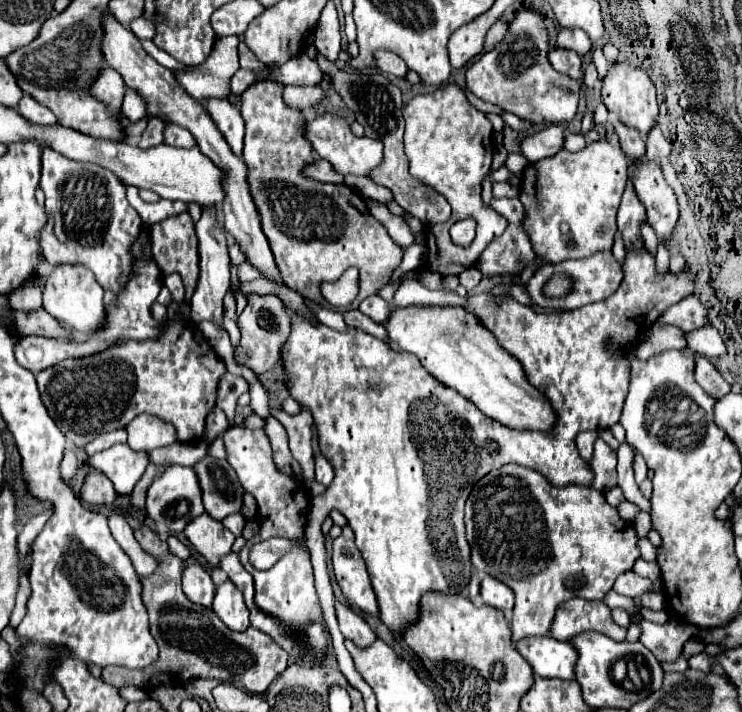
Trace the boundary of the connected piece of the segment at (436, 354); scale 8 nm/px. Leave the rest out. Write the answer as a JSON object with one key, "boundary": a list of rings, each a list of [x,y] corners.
{"boundary":[[[394,308],[388,318],[388,336],[392,346],[416,354],[422,366],[444,386],[460,392],[464,398],[486,416],[498,420],[514,430],[546,432],[554,426],[554,412],[550,402],[528,384],[520,362],[502,350],[478,318],[466,310],[422,310],[422,308]]]}

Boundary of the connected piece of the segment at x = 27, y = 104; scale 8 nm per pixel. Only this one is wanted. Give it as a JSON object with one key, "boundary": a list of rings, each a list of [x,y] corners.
{"boundary":[[[24,94],[24,98],[20,100],[20,106],[18,106],[18,112],[20,112],[24,118],[34,120],[34,122],[38,122],[38,124],[54,124],[54,122],[56,122],[54,114],[52,114],[46,106],[42,106],[40,102],[36,102],[30,94]]]}

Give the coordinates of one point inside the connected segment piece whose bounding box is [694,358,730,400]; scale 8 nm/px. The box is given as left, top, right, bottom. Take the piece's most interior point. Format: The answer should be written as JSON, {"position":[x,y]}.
{"position":[707,376]}

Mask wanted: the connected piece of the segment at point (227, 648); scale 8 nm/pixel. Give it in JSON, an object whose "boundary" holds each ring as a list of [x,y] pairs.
{"boundary":[[[140,526],[134,530],[136,540],[142,548],[150,550],[150,554],[158,554],[162,566],[150,576],[142,580],[142,600],[150,614],[150,632],[158,642],[160,656],[154,666],[146,670],[128,670],[120,666],[106,666],[102,670],[102,680],[112,686],[136,686],[136,688],[156,688],[160,684],[186,684],[196,678],[216,678],[222,682],[232,682],[252,694],[262,694],[270,682],[288,666],[288,654],[264,632],[256,628],[248,628],[244,632],[228,630],[214,610],[190,604],[180,590],[182,578],[182,560],[174,558],[166,550],[166,542],[158,538],[154,530],[148,526]]]}

